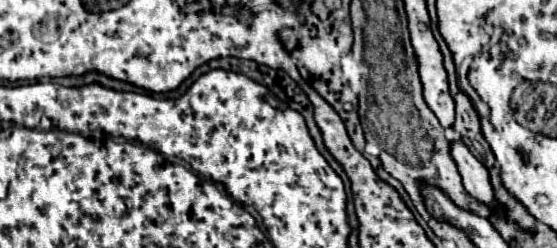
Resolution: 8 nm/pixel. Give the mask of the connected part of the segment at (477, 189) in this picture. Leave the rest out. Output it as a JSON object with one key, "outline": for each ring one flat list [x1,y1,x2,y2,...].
{"outline":[[452,142,452,158,458,166,458,172,462,176,466,192,470,196,474,196,478,202,486,204,490,210,502,212,498,202,496,202,486,166,478,158,474,158,472,152,462,142]]}

